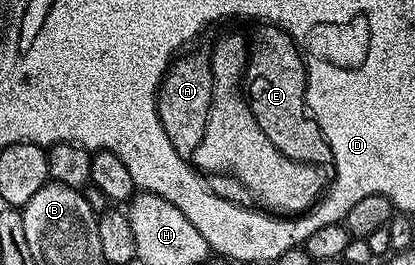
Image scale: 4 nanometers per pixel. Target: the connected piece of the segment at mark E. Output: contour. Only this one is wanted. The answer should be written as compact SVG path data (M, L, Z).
M264 24L259 28L260 39L254 42L246 71L246 97L254 112L254 120L258 120L258 128L266 132L270 144L274 144L282 156L290 156L290 160L311 166L327 167L332 162L330 144L322 136L316 119L306 116L306 59L296 41L280 27Z

